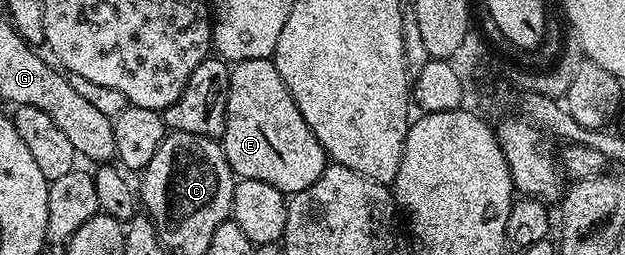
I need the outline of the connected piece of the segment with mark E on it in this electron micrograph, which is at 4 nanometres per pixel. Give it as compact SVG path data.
M270 58L248 59L230 66L226 127L220 145L238 178L264 180L287 196L316 184L328 165L326 150L316 140L316 132L308 128Z

